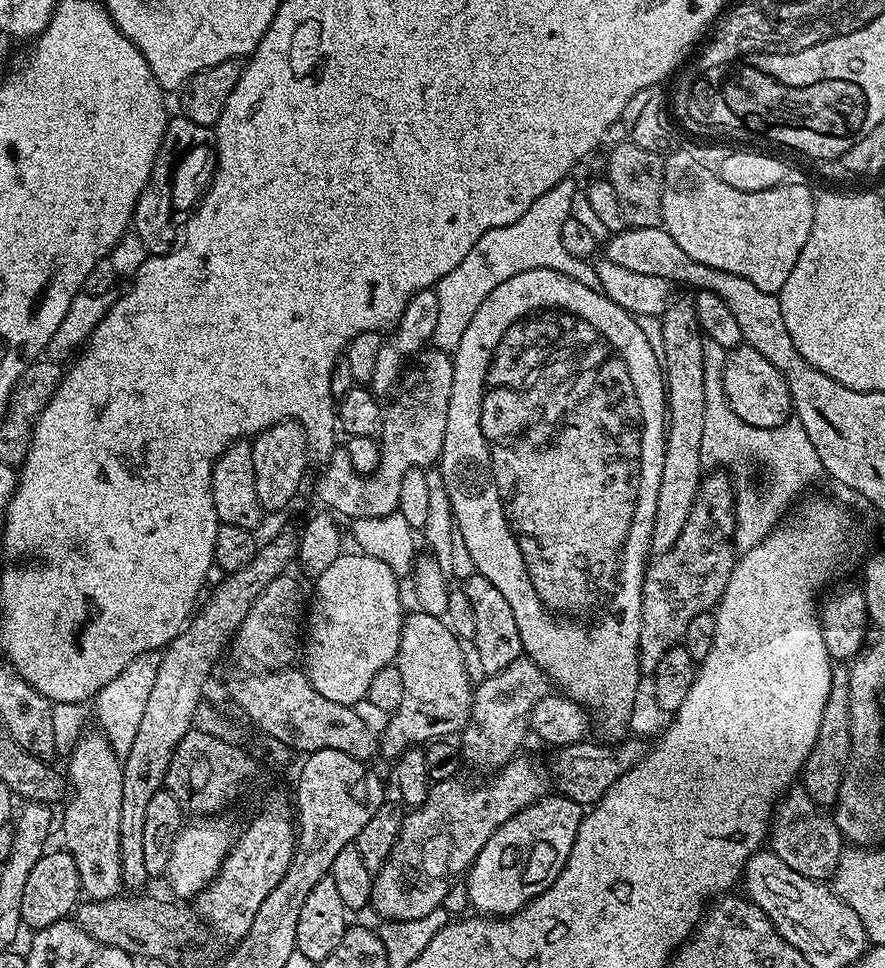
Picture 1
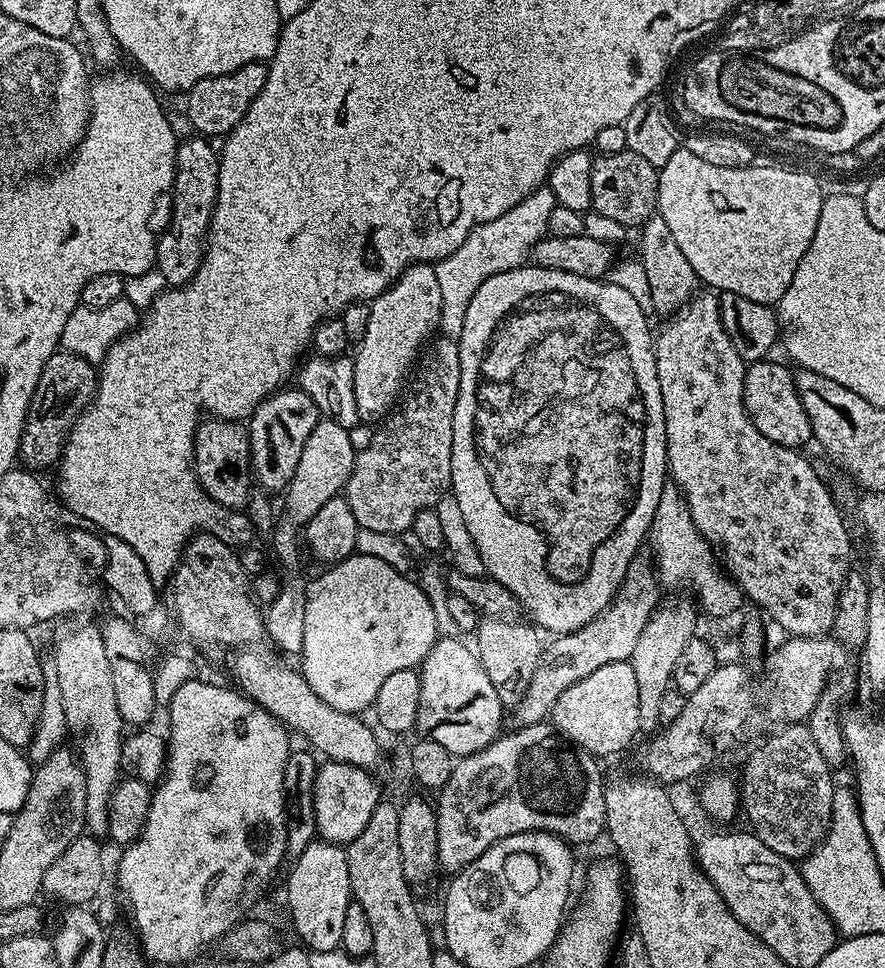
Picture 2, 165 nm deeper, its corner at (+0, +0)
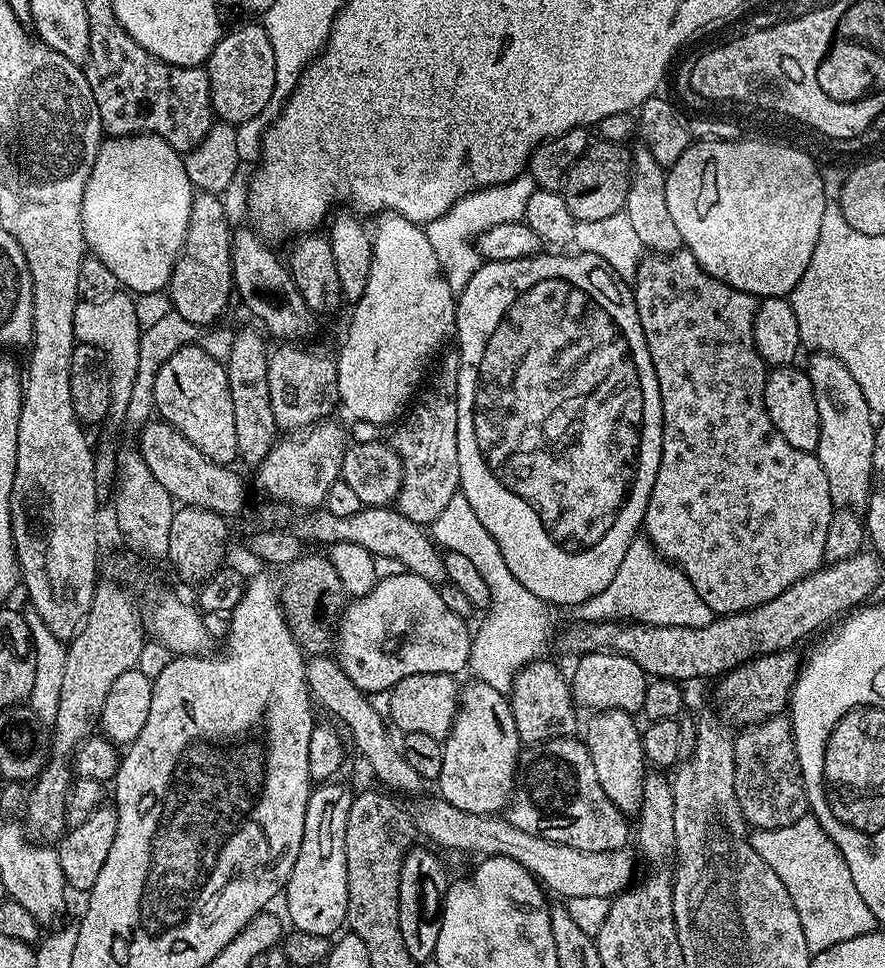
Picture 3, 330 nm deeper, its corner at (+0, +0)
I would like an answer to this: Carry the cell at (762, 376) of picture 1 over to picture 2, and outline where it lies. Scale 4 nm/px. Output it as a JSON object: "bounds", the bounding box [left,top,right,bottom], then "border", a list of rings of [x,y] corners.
{"bounds":[744,358,813,450],"border":[[[773,358],[751,361],[744,370],[744,409],[754,426],[770,442],[797,450],[803,449],[804,443],[813,439],[810,418],[798,398],[796,378],[793,369],[787,363],[779,364]]]}

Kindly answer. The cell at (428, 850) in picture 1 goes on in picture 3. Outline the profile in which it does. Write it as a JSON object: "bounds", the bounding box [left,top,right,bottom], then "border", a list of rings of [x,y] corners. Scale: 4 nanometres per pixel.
{"bounds":[506,736,630,852],"border":[[[555,736],[552,740],[525,747],[518,761],[524,784],[515,785],[506,818],[518,830],[526,830],[531,836],[541,836],[550,842],[574,846],[574,850],[587,852],[613,852],[625,847],[630,840],[630,820],[606,798],[602,786],[598,786],[598,774],[594,774],[594,762],[590,762],[588,748],[583,739],[572,736]]]}

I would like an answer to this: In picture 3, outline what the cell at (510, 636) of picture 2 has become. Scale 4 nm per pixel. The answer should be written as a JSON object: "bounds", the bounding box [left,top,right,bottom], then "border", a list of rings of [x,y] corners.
{"bounds":[510,659,577,746],"border":[[[548,659],[535,660],[532,664],[527,664],[521,668],[512,678],[512,690],[510,693],[510,703],[514,714],[514,726],[518,726],[518,734],[525,745],[531,746],[540,743],[541,740],[552,740],[555,736],[572,736],[576,728],[577,705],[572,698],[572,689],[567,675],[560,673],[560,668],[556,664],[550,664]]]}

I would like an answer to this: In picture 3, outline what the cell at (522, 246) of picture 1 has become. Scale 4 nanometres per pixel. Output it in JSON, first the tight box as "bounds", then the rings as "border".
{"bounds":[424,174,537,294],"border":[[[527,174],[518,175],[505,184],[479,188],[476,192],[458,198],[454,206],[442,214],[442,218],[434,218],[434,222],[424,228],[426,238],[430,238],[430,247],[438,258],[438,266],[453,294],[466,290],[466,282],[470,282],[470,278],[474,278],[480,269],[482,261],[476,253],[476,237],[492,226],[502,226],[502,222],[523,220],[526,202],[530,202],[530,194],[537,190],[534,178]]]}

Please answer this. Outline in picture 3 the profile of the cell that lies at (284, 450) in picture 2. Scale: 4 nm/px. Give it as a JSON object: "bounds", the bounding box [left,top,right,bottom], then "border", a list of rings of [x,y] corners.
{"bounds":[268,342,340,434],"border":[[[284,342],[279,346],[280,348],[272,348],[270,355],[268,357],[268,366],[269,366],[269,392],[270,392],[270,404],[273,407],[274,418],[276,419],[277,426],[280,430],[283,430],[288,434],[296,434],[301,430],[307,430],[312,427],[313,424],[319,424],[321,422],[327,421],[329,419],[328,416],[332,411],[337,411],[338,405],[340,403],[340,395],[338,394],[338,374],[336,373],[336,362],[333,356],[333,353],[323,352],[322,349],[316,348],[304,348],[308,346],[301,346],[296,342]]]}

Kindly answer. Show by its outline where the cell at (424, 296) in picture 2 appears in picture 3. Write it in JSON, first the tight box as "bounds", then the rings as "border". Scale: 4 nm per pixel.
{"bounds":[335,212,457,426],"border":[[[393,212],[383,213],[379,220],[380,225],[376,232],[374,228],[372,236],[370,282],[366,282],[366,294],[362,294],[362,298],[355,301],[353,308],[356,309],[352,312],[352,321],[349,322],[348,333],[344,336],[344,345],[340,348],[340,356],[338,352],[335,357],[335,362],[339,407],[345,408],[352,420],[387,426],[405,415],[418,389],[425,383],[424,371],[427,370],[428,363],[430,368],[438,353],[445,347],[444,339],[453,335],[457,297],[450,290],[438,266],[438,258],[430,247],[430,238],[426,238],[421,225]]]}

